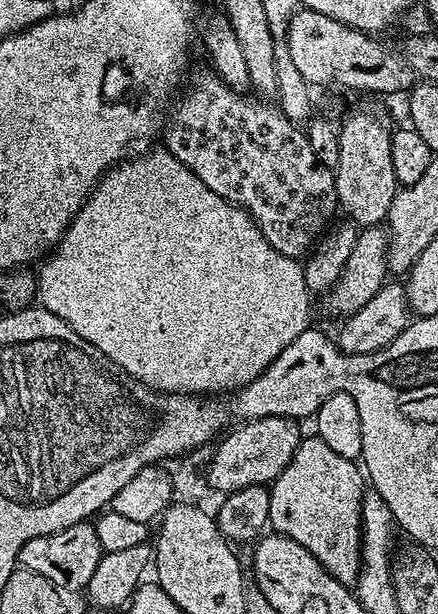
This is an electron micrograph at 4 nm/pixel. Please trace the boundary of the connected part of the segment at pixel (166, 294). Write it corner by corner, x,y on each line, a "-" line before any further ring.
149,149
137,154
131,161
109,167
108,172
101,177
99,185
72,218
72,226
66,229
51,252
51,258
47,260
48,267
38,271
38,303
66,321
74,333
78,333
78,337
88,339
90,345
106,353
114,365
120,366
147,387
181,395
208,395
215,392
212,391
215,387
227,387
232,393
257,379
280,356
281,347
290,345
290,341
305,331
310,295
304,286
304,268
298,265
293,256
281,256
278,249
274,249
274,245
270,245
270,241
266,241
266,237
256,230
256,223
249,219
248,212
201,186
199,180
193,179
190,169
178,161
178,157
174,157
167,149
159,150

